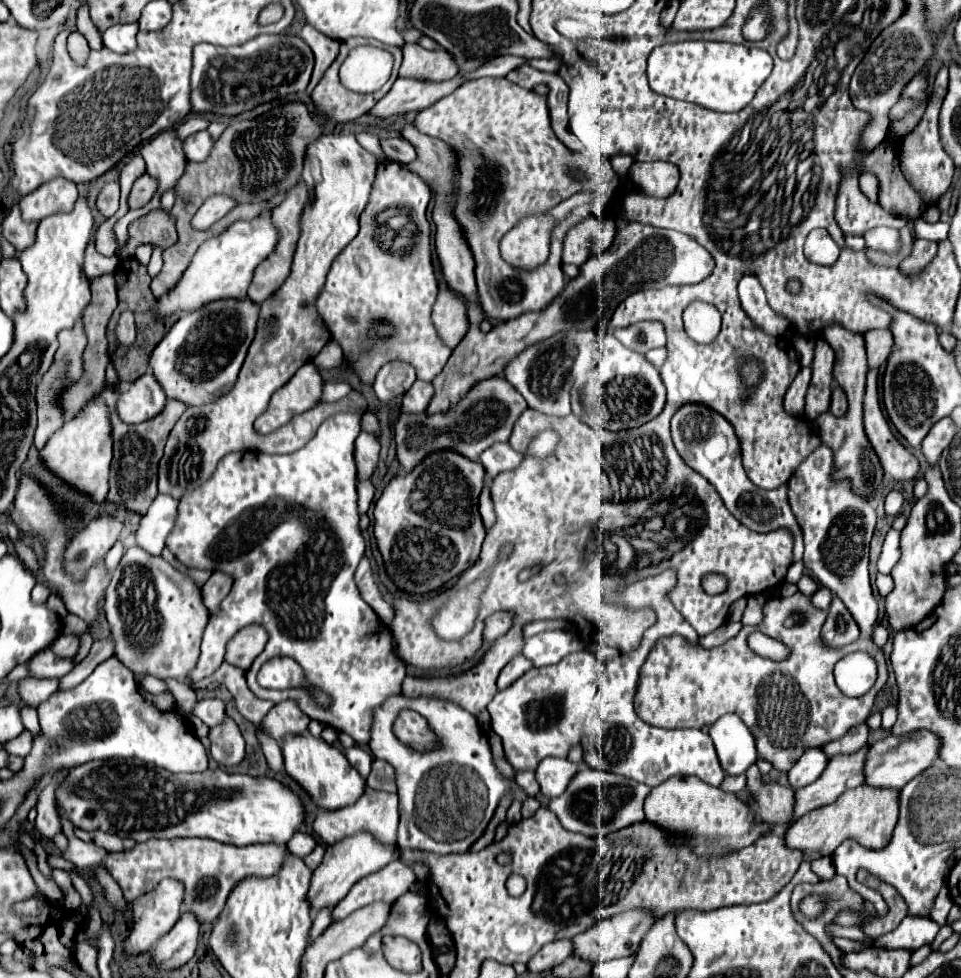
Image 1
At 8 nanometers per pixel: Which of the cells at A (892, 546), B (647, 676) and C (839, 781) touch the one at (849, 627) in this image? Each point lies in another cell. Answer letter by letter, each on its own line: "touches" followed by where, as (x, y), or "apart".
A: apart
B: touches (839, 648)
C: apart

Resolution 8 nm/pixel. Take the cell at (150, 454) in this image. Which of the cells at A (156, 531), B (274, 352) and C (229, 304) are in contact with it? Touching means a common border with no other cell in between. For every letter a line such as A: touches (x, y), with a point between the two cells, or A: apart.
A: touches (151, 503)
B: touches (163, 449)
C: touches (178, 399)

